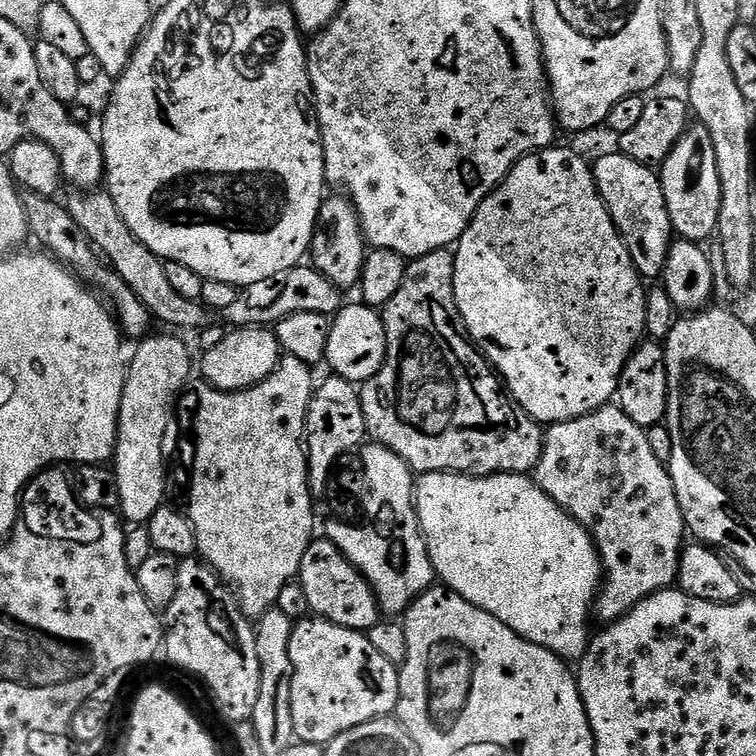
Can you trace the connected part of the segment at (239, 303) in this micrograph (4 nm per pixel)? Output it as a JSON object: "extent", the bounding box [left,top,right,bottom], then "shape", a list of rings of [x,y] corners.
{"extent":[222,266,342,329],"shape":[[[297,266],[290,270],[282,270],[282,274],[274,274],[274,278],[266,278],[257,284],[251,284],[248,288],[240,288],[236,301],[222,313],[223,319],[228,319],[232,323],[233,329],[237,328],[262,328],[265,326],[275,326],[280,320],[290,318],[290,314],[322,314],[329,318],[336,315],[342,307],[341,289],[336,284],[325,278],[315,266]]]}

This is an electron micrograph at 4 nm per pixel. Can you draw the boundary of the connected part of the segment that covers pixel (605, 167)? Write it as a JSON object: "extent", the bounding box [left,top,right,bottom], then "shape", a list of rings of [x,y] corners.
{"extent":[591,154,674,278],"shape":[[[619,154],[602,157],[597,164],[591,165],[591,169],[592,176],[596,179],[596,190],[603,198],[608,213],[612,215],[613,220],[618,222],[620,235],[624,237],[624,245],[628,247],[628,253],[637,272],[644,278],[649,278],[648,276],[661,277],[668,257],[668,245],[672,243],[674,233],[668,212],[664,208],[666,198],[662,194],[659,175],[649,165],[639,164]]]}

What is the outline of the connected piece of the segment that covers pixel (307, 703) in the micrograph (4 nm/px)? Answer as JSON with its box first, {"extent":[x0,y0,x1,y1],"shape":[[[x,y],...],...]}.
{"extent":[290,618,400,746],"shape":[[[305,618],[293,627],[290,638],[290,662],[292,663],[292,685],[290,686],[290,714],[292,734],[305,746],[320,744],[327,746],[338,734],[362,726],[362,722],[382,720],[396,711],[400,697],[400,673],[397,665],[386,662],[374,646],[370,646],[367,635],[332,624],[319,618]]]}

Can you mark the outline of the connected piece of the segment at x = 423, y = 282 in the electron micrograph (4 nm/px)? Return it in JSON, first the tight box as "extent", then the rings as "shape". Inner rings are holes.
{"extent":[360,248,544,476],"shape":[[[440,248],[437,252],[415,257],[408,264],[400,293],[395,295],[394,298],[390,298],[390,302],[384,305],[382,315],[384,317],[384,329],[386,330],[386,358],[382,370],[376,375],[375,380],[364,381],[360,393],[360,401],[364,407],[364,417],[368,427],[368,436],[375,443],[381,444],[383,448],[389,448],[391,452],[398,454],[398,458],[402,458],[408,463],[409,468],[416,474],[458,472],[462,476],[497,476],[499,472],[531,473],[540,461],[540,455],[544,449],[544,432],[541,425],[537,424],[531,416],[522,415],[521,409],[505,395],[502,391],[501,381],[494,375],[488,361],[484,359],[476,345],[465,335],[460,320],[460,312],[456,308],[456,299],[454,298],[453,253],[447,248]]]}

